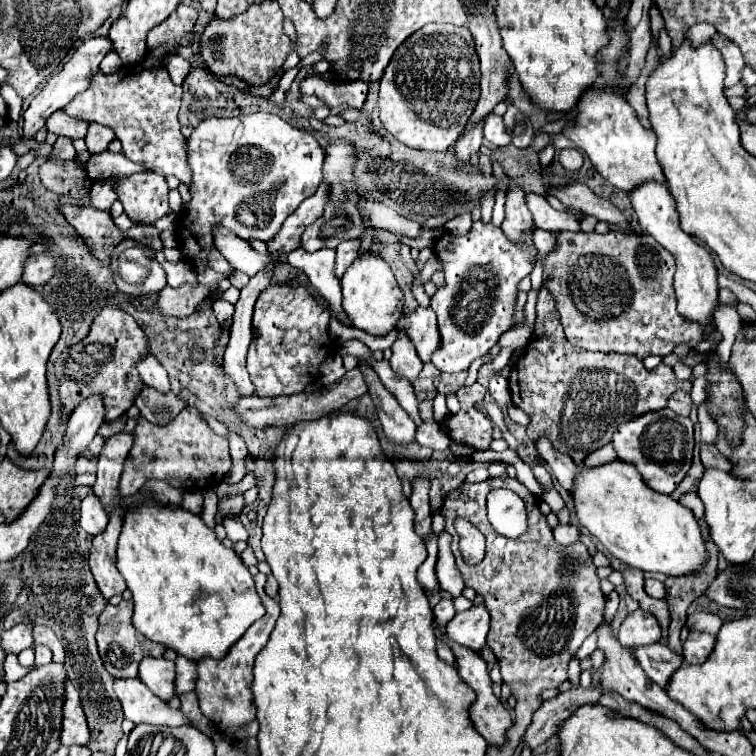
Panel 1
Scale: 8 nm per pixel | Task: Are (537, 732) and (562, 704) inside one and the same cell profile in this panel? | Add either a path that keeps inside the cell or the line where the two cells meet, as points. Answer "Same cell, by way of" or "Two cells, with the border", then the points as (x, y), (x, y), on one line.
Same cell, by way of (539, 723)

